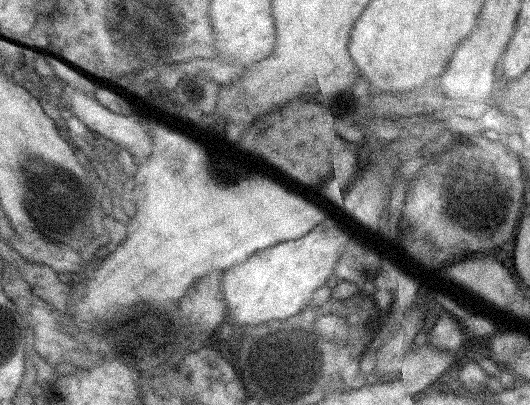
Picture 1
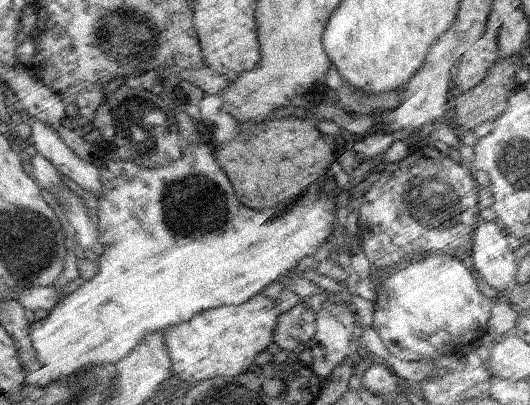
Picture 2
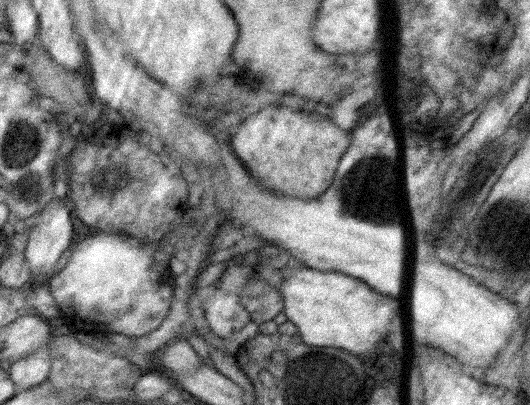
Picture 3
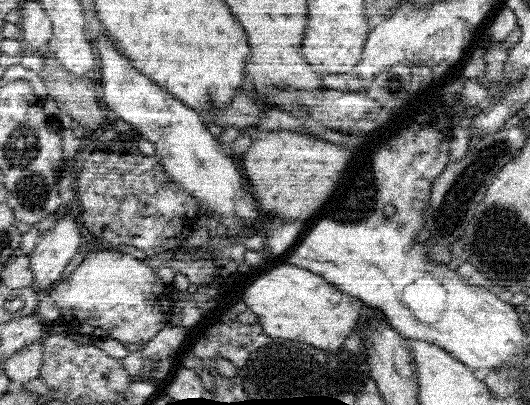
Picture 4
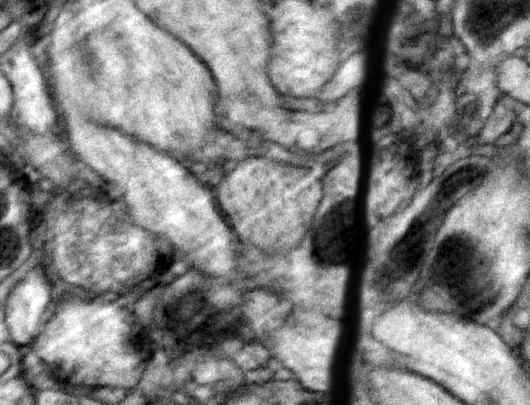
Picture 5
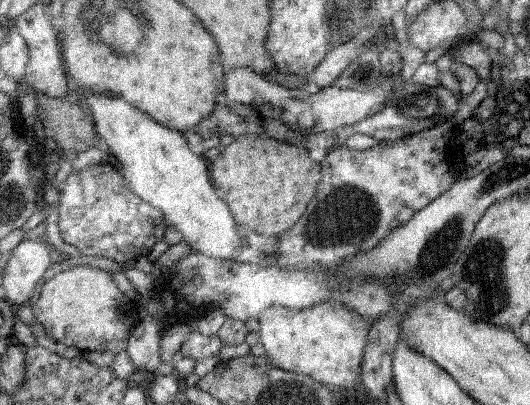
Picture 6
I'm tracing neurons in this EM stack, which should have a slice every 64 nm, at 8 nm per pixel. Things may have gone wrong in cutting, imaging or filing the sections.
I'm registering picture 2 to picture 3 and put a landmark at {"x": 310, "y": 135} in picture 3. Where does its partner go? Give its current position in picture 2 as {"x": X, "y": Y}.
{"x": 255, "y": 149}

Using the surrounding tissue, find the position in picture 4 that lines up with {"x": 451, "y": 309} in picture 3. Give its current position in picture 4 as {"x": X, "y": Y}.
{"x": 453, "y": 308}

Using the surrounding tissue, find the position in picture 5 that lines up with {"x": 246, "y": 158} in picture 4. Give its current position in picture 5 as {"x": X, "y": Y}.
{"x": 217, "y": 187}

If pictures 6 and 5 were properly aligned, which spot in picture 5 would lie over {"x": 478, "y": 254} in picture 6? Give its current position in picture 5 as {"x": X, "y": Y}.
{"x": 443, "y": 256}

